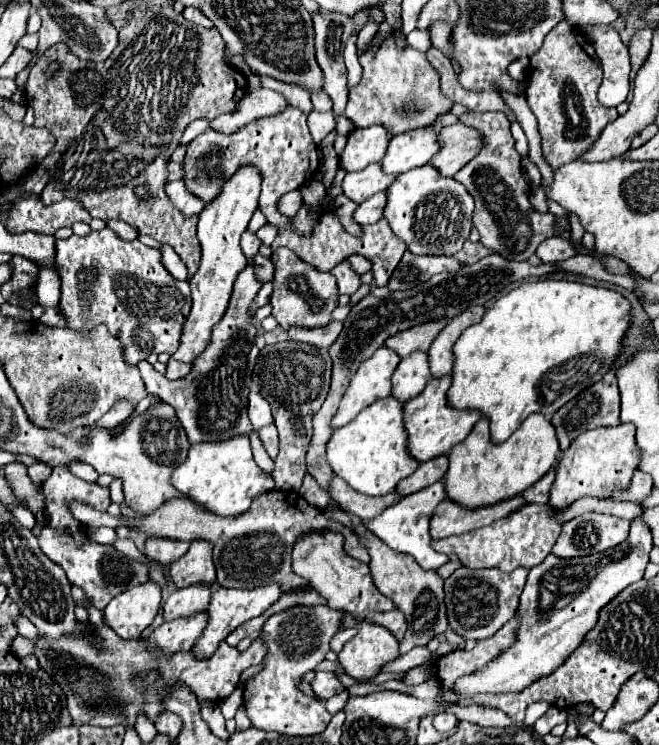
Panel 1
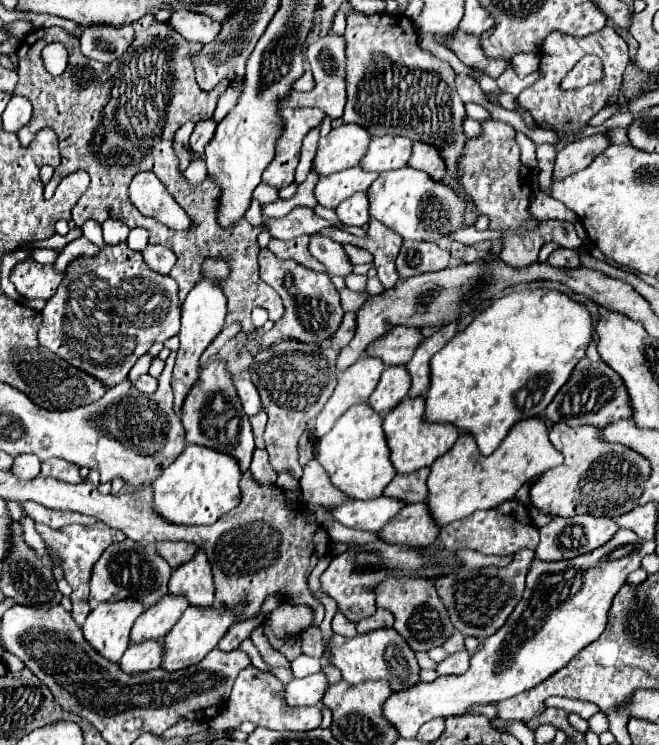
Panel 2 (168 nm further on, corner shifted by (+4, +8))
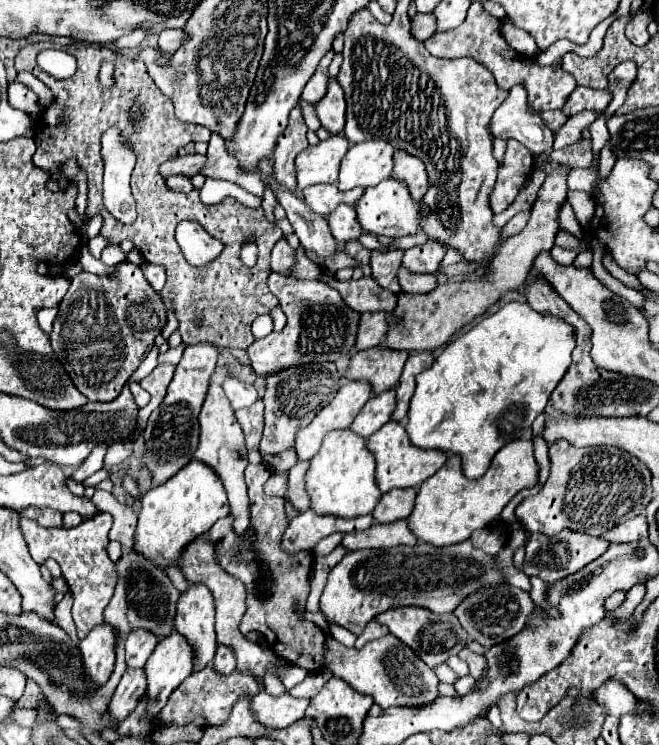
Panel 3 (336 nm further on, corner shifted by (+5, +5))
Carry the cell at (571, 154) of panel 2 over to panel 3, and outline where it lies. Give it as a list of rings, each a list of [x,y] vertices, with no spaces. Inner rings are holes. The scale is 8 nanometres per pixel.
[[[558,165],[552,173],[548,173],[544,185],[538,191],[538,199],[532,207],[532,217],[524,231],[518,235],[508,237],[490,261],[488,271],[484,273],[482,281],[464,281],[464,283],[446,283],[438,285],[434,291],[426,295],[410,295],[398,293],[398,307],[388,321],[386,333],[386,347],[396,351],[434,351],[442,347],[462,325],[470,323],[474,317],[482,315],[490,305],[498,301],[498,297],[506,291],[520,289],[526,281],[526,273],[530,271],[532,261],[542,253],[554,247],[554,237],[560,229],[558,225],[558,211],[566,201],[566,175],[568,167]]]

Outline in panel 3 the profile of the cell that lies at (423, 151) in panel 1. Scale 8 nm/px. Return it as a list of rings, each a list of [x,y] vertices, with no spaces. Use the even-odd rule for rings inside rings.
[[[368,139],[364,143],[352,145],[340,165],[338,189],[368,189],[388,179],[394,167],[392,153],[394,147],[382,139]]]

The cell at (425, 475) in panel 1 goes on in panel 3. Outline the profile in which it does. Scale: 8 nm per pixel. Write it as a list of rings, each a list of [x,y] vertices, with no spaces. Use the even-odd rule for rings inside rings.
[[[392,489],[384,493],[378,505],[372,511],[376,523],[392,523],[398,519],[406,519],[414,509],[416,491],[414,489]]]

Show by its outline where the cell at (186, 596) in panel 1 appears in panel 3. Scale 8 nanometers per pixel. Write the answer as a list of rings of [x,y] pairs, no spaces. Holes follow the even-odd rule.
[[[144,629],[132,631],[126,637],[126,667],[132,667],[132,669],[144,667],[146,659],[150,657],[150,653],[156,647],[156,643],[158,643],[158,639],[150,631],[144,631]]]

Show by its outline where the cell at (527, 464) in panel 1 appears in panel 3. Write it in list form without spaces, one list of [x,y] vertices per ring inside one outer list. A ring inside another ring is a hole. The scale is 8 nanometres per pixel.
[[[516,439],[504,445],[492,459],[484,477],[470,481],[462,475],[460,459],[448,457],[444,467],[420,485],[414,511],[408,517],[408,527],[416,539],[434,547],[446,547],[466,541],[472,531],[488,527],[506,507],[506,503],[522,489],[534,487],[538,481],[538,463],[534,459],[534,445],[526,439]]]

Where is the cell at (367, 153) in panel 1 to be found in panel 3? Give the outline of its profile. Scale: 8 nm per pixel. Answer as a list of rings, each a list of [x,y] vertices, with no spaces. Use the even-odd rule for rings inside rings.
[[[332,135],[328,141],[310,145],[296,157],[296,187],[302,191],[318,183],[336,183],[340,161],[348,151],[348,141],[342,135]]]

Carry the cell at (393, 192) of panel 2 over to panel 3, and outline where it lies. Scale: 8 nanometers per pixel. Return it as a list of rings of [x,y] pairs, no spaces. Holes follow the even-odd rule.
[[[396,179],[380,181],[378,185],[364,191],[360,201],[356,203],[356,217],[364,233],[370,235],[388,235],[388,237],[406,237],[414,235],[420,229],[420,217],[424,213],[424,205],[414,201],[404,183]]]

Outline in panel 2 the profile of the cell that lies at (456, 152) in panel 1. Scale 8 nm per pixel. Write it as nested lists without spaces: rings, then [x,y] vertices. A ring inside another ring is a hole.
[[[413,142],[409,166],[425,170],[433,180],[441,180],[447,174],[447,166],[443,166],[443,154],[439,154],[435,146],[427,146],[427,142]]]

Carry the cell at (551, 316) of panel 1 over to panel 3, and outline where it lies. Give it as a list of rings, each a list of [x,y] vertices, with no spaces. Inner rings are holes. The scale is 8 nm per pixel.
[[[506,303],[494,315],[482,319],[468,333],[448,343],[430,369],[416,377],[416,393],[410,399],[406,433],[418,449],[438,449],[462,459],[466,479],[480,479],[492,457],[514,439],[532,437],[532,421],[544,411],[554,385],[564,377],[574,349],[574,329],[558,317],[542,315],[528,303]]]

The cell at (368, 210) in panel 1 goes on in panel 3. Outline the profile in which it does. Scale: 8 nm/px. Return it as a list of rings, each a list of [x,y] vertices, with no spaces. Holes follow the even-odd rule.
[[[340,205],[334,213],[330,213],[328,225],[330,225],[330,233],[338,245],[356,241],[362,235],[362,229],[356,221],[356,211],[350,205]]]

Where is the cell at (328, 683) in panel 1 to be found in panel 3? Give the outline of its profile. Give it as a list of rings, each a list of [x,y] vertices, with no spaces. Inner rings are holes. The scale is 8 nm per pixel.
[[[258,693],[250,699],[250,709],[254,719],[268,729],[284,729],[294,721],[304,717],[308,699],[294,699],[288,693],[272,697],[268,693]]]

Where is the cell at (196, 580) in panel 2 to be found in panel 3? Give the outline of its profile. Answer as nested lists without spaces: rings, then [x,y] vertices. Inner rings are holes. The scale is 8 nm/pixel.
[[[190,585],[186,593],[182,593],[178,601],[178,611],[176,611],[176,631],[190,643],[194,651],[194,671],[204,669],[212,665],[214,655],[216,655],[216,631],[214,631],[214,599],[212,593],[204,585]]]

